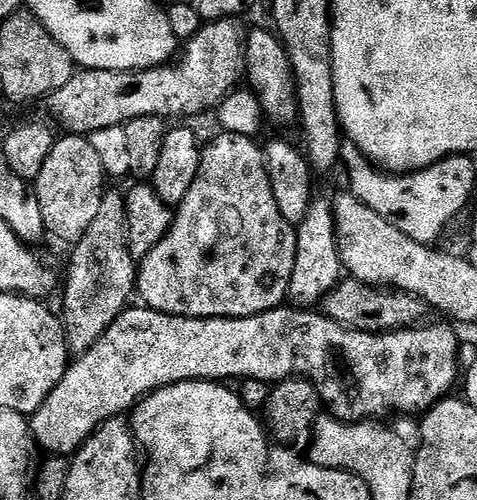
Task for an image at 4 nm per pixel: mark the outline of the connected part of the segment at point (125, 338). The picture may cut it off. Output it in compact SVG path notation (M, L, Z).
M136 306L128 307L127 311L120 314L117 319L113 322L113 326L109 326L109 330L105 330L105 334L102 338L97 342L97 346L93 346L86 352L85 355L72 359L70 363L67 365L67 373L61 378L61 382L57 382L57 386L54 390L49 394L49 398L45 398L45 402L36 412L30 417L31 422L31 435L35 437L36 445L41 449L44 448L47 451L47 454L50 454L55 458L70 458L75 455L76 452L79 451L80 448L83 447L83 444L91 435L94 434L96 430L98 430L103 423L107 420L114 420L116 418L122 417L124 414L130 413L132 409L134 409L135 405L139 403L139 401L144 400L146 396L152 396L154 392L157 390L161 390L162 388L168 388L169 386L173 386L174 384L180 384L181 382L185 382L186 380L213 380L216 382L227 382L227 379L232 376L235 379L235 382L242 382L245 380L260 380L261 382L265 382L266 384L270 384L272 386L278 384L280 381L290 380L292 378L302 378L304 380L311 381L313 387L317 390L317 394L323 400L323 407L326 409L330 415L334 416L336 420L343 420L346 424L362 424L364 422L374 421L376 418L383 418L379 416L391 416L394 417L398 414L400 417L414 417L416 414L426 413L428 410L435 407L436 404L439 403L440 400L450 397L452 395L451 387L456 387L457 381L461 376L461 365L459 358L459 351L461 347L461 340L458 340L455 337L455 332L448 326L446 323L443 324L431 324L428 328L423 328L424 326L416 326L414 328L404 328L400 329L397 332L358 332L357 330L353 330L352 328L343 328L340 324L335 324L332 320L328 319L325 314L320 314L315 310L300 310L295 306L280 306L278 308L274 308L271 312L263 312L260 316L250 316L249 318L241 318L240 320L194 320L193 318L185 318L184 316L170 316L169 314L161 314L160 312L155 312L153 309L146 306L138 306L139 308L135 308Z

